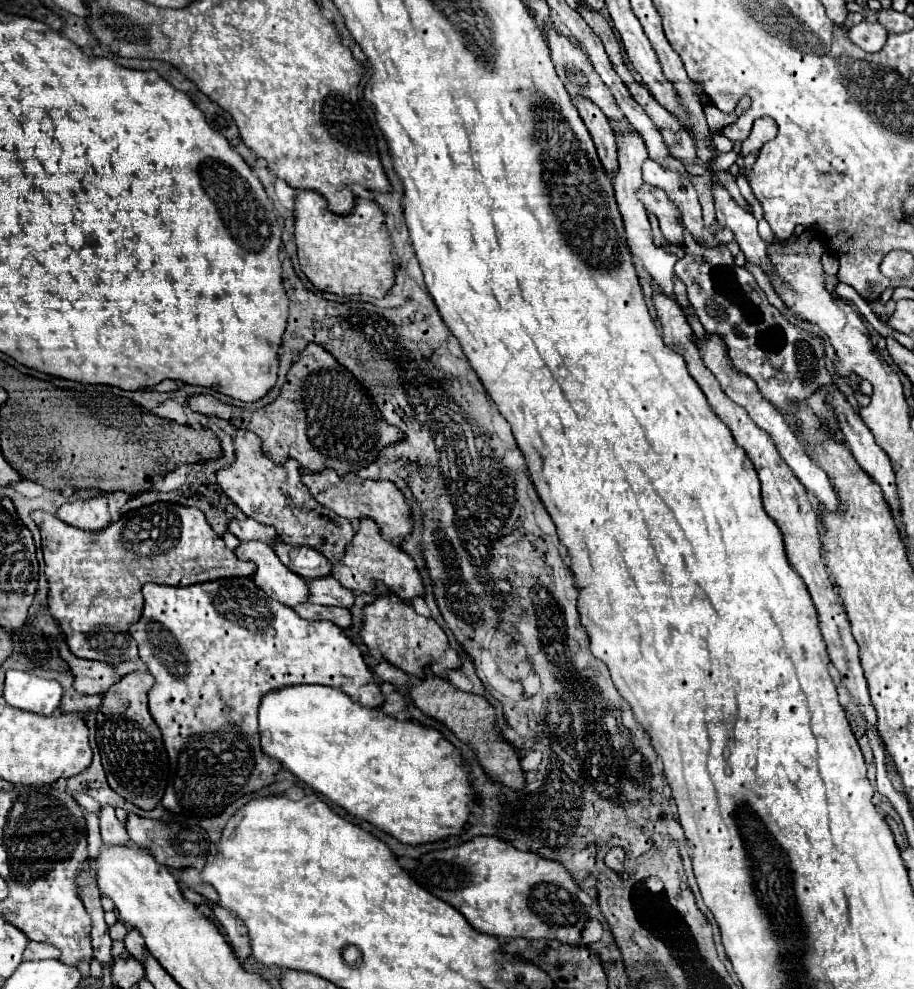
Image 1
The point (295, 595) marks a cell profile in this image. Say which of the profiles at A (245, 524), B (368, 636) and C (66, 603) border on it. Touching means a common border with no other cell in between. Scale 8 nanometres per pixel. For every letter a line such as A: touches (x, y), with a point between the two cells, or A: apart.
A: touches (258, 539)
B: apart
C: touches (246, 560)

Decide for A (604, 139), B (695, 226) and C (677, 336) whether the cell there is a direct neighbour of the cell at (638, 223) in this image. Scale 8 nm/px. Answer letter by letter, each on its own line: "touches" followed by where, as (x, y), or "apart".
A: touches (616, 152)
B: touches (640, 170)
C: touches (664, 295)

